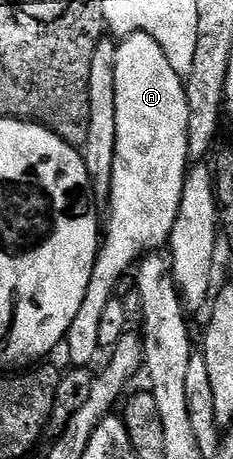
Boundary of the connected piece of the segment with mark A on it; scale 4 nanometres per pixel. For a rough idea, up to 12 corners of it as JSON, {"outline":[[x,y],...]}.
{"outline":[[140,32],[115,56],[103,241],[65,333],[89,368],[117,285],[168,243],[191,169],[185,83]]}

